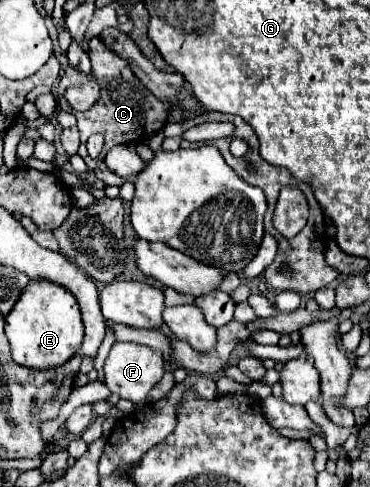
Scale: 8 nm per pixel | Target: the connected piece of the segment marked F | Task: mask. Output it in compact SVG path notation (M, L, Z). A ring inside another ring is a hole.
M116 342L106 358L106 364L104 364L104 382L112 392L120 394L120 398L126 398L134 404L140 404L146 400L148 392L162 380L164 372L166 372L166 368L164 368L162 352L158 352L150 346Z

